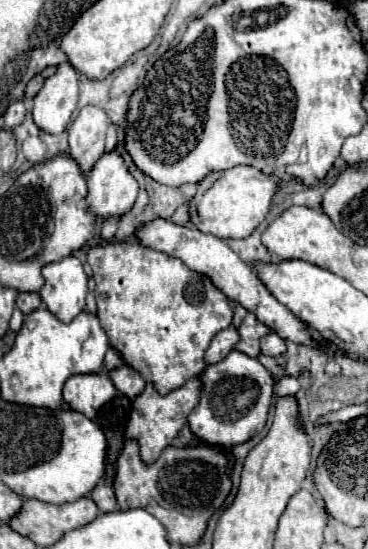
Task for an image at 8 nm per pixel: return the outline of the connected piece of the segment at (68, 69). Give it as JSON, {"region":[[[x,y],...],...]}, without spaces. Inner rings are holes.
{"region":[[[70,62],[58,66],[56,74],[46,78],[42,90],[34,98],[32,116],[38,128],[50,134],[66,130],[78,104],[78,72]]]}

